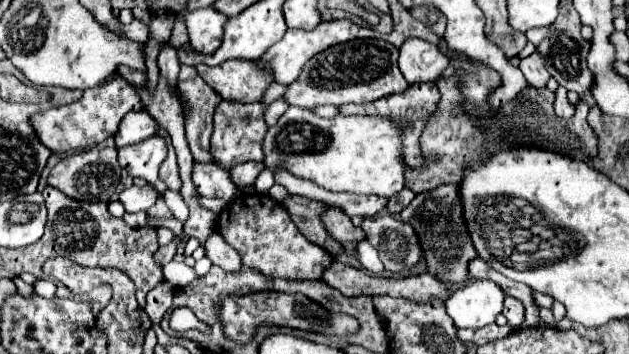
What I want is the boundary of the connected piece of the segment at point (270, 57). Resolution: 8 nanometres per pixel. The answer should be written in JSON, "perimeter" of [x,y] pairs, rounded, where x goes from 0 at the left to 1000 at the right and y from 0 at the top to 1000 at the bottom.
{"perimeter":[[[531,54],[531,59],[518,59],[518,65],[509,65],[502,82],[496,88],[480,88],[480,82],[458,82],[455,99],[439,121],[432,127],[429,144],[423,144],[407,178],[413,195],[426,195],[432,206],[432,229],[436,234],[448,234],[448,240],[461,240],[461,229],[467,229],[474,218],[474,206],[480,201],[480,184],[499,161],[502,150],[528,133],[528,127],[537,127],[537,121],[547,121],[547,116],[556,116],[556,110],[569,110],[569,105],[598,105],[598,88],[585,82],[585,76],[572,76],[566,65],[560,65],[556,54]]]}

